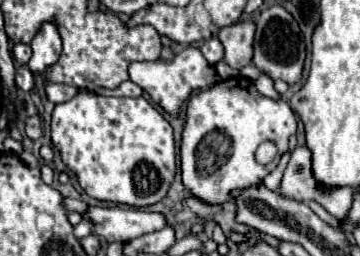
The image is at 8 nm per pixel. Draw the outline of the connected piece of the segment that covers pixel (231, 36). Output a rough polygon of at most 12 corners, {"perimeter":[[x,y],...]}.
{"perimeter":[[249,18],[219,30],[223,60],[241,70],[253,58]]}

